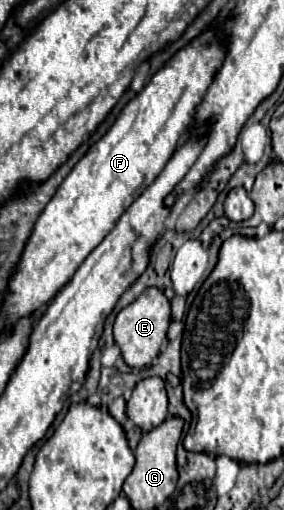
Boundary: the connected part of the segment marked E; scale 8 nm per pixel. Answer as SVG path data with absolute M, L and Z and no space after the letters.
M156 286L146 288L132 304L122 308L116 316L116 322L114 322L114 340L122 350L124 362L132 368L148 366L158 356L158 352L166 340L170 322L172 322L170 300L166 298L164 290L156 288Z

